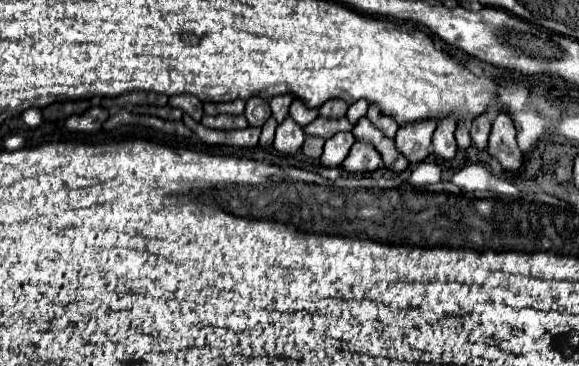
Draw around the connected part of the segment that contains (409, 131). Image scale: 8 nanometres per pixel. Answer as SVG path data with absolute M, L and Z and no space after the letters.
M434 119L428 121L418 121L414 125L400 127L396 133L396 147L410 163L420 163L430 155L430 143L432 143L432 133L436 129Z

